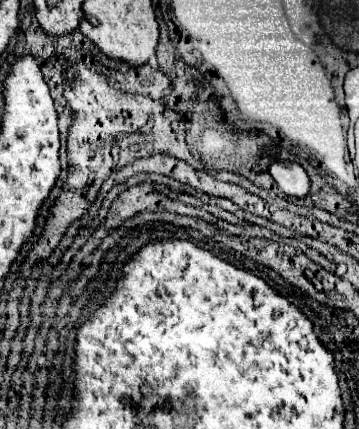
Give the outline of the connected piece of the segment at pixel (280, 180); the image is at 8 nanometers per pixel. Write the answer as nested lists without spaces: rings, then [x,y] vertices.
[[[272,162],[268,172],[276,180],[278,188],[294,198],[304,198],[310,188],[306,170],[296,162]]]

